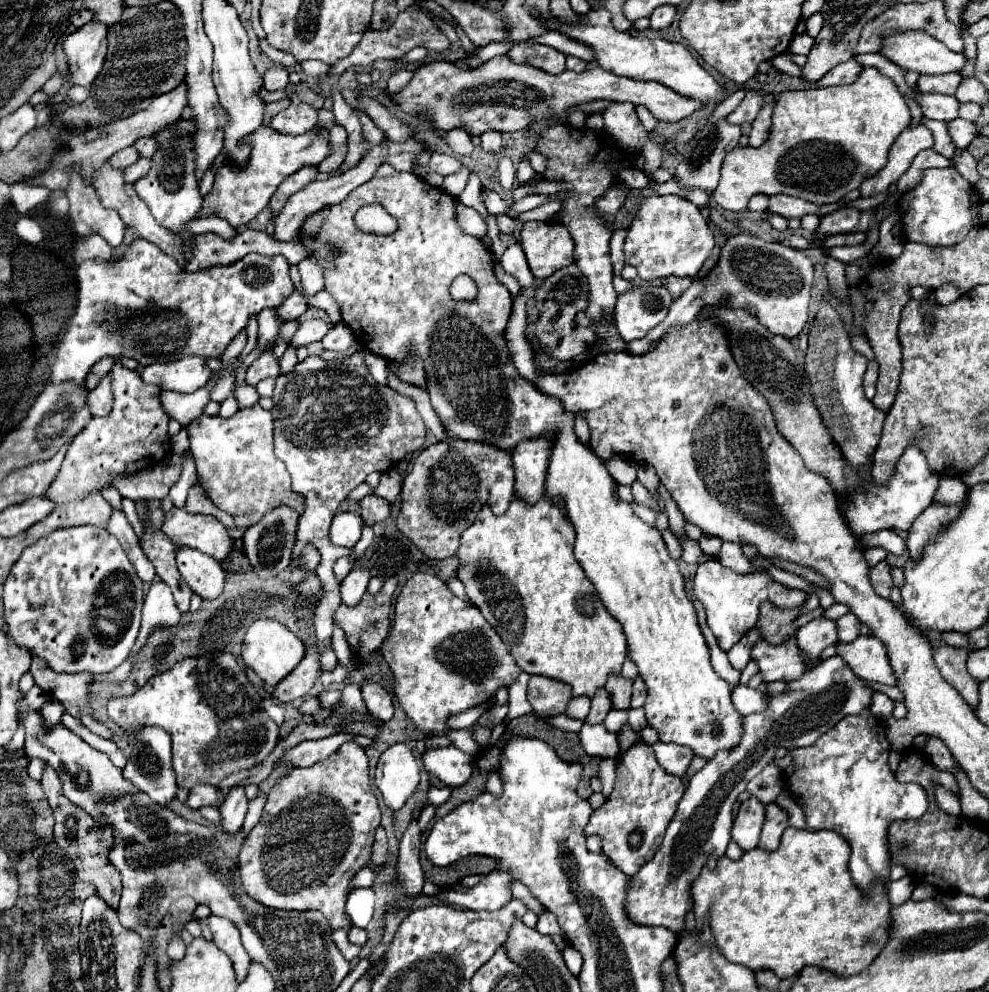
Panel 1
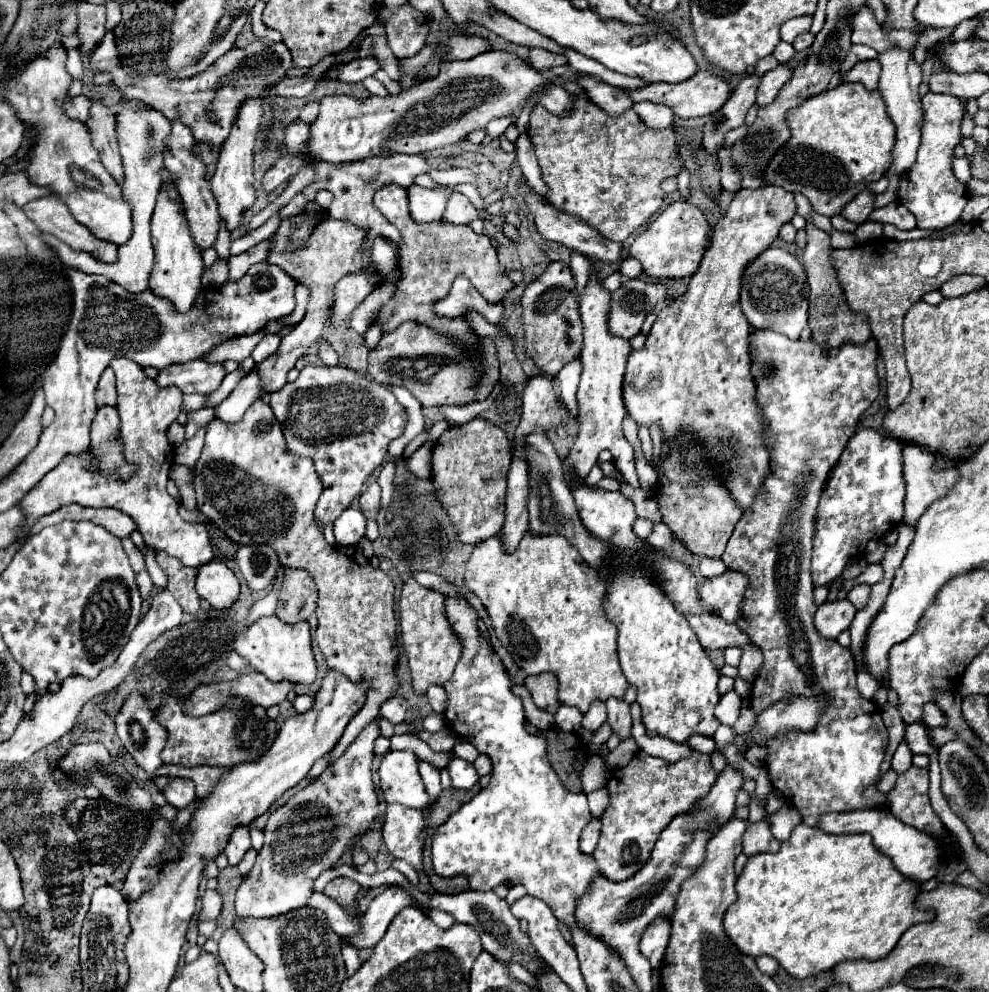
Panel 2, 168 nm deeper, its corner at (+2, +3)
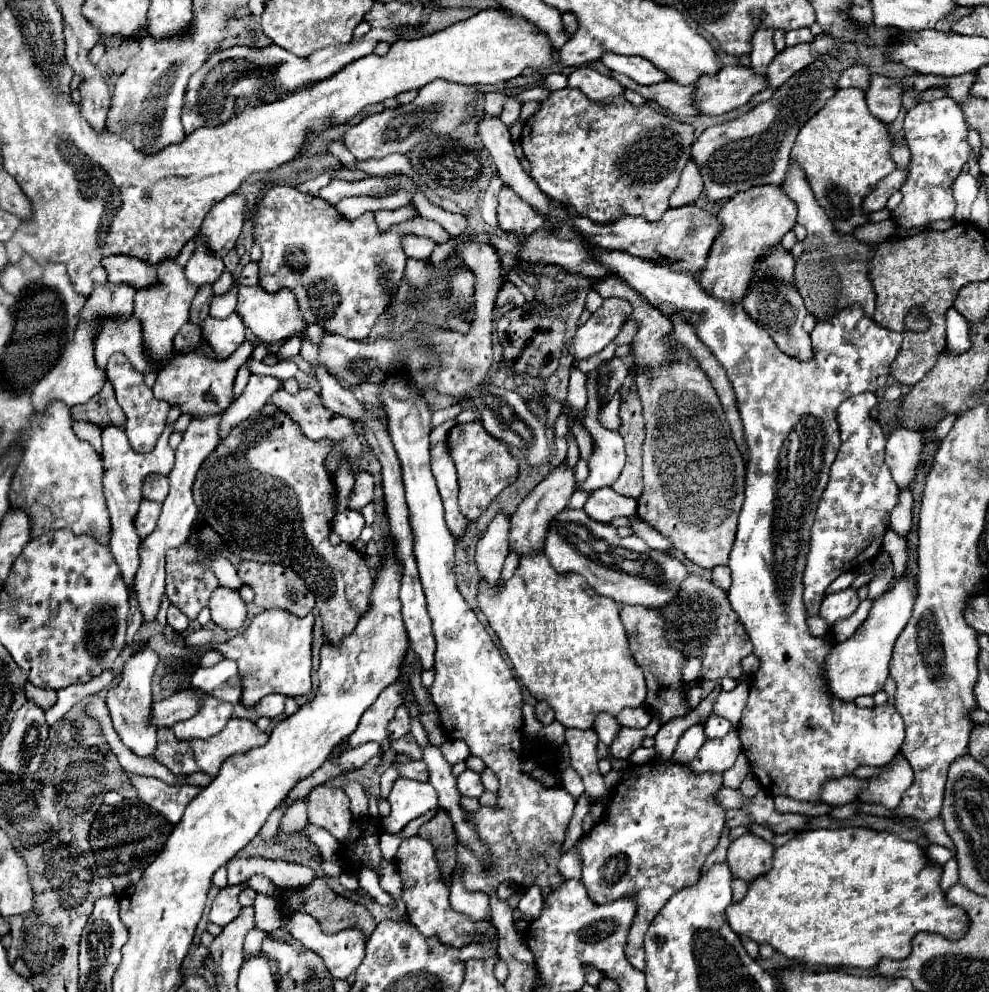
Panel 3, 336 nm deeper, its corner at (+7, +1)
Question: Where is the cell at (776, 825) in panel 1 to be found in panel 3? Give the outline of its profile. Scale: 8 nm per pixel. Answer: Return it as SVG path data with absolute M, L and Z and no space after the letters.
M744 834L738 840L732 840L728 848L728 864L734 872L734 878L750 882L754 880L754 876L768 872L772 852L774 848L756 834Z

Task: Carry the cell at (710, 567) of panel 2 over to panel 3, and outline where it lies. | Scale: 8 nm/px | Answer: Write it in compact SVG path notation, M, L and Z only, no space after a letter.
M718 566L718 570L710 570L712 572L712 582L716 586L720 586L722 590L730 588L730 570L726 566Z

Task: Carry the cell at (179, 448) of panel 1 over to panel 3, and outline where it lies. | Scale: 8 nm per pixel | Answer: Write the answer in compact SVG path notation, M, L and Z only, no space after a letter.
M104 424L100 426L102 430L102 462L104 462L104 496L108 502L108 512L110 512L110 522L112 522L112 536L110 536L110 550L122 570L126 586L132 586L134 582L134 572L138 568L138 544L140 538L134 532L134 516L138 512L138 504L142 498L142 482L148 474L164 474L170 472L174 466L174 450L168 446L168 436L172 433L173 425L166 425L158 444L154 446L152 452L148 454L136 454L128 438L124 434L124 428L116 424Z

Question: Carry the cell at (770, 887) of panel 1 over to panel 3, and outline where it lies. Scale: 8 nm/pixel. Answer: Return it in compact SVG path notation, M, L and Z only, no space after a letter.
M870 828L804 830L776 848L772 870L754 878L748 884L746 896L734 902L726 910L726 916L736 934L756 944L770 944L788 960L804 966L874 968L880 958L906 958L912 952L910 940L916 932L936 932L948 940L964 936L968 918L958 906L946 902L940 890L940 874L942 866L930 864L920 846L900 840L890 832Z

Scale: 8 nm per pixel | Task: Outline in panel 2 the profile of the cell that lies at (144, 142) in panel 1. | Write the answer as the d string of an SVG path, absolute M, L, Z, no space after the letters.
M179 120L171 122L173 130L171 136L167 140L167 154L165 154L165 168L171 172L171 176L175 178L177 190L183 198L185 204L185 216L189 222L189 232L193 236L193 242L199 246L199 252L205 252L207 248L215 246L217 240L217 232L219 232L219 212L217 212L217 204L215 198L211 194L211 184L205 180L205 166L203 162L193 154L193 144L195 138L191 134L191 130L181 124Z

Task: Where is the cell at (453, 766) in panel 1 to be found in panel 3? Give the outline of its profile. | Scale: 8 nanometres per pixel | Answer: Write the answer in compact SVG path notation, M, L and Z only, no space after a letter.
M464 770L458 776L458 790L462 796L472 796L472 798L480 798L480 794L484 792L484 786L480 782L480 776L472 770Z

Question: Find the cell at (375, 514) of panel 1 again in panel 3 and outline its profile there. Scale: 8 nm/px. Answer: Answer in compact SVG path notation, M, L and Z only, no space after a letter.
M360 472L356 476L356 484L352 488L348 508L362 510L368 502L372 502L372 498L374 498L374 478L368 472Z

